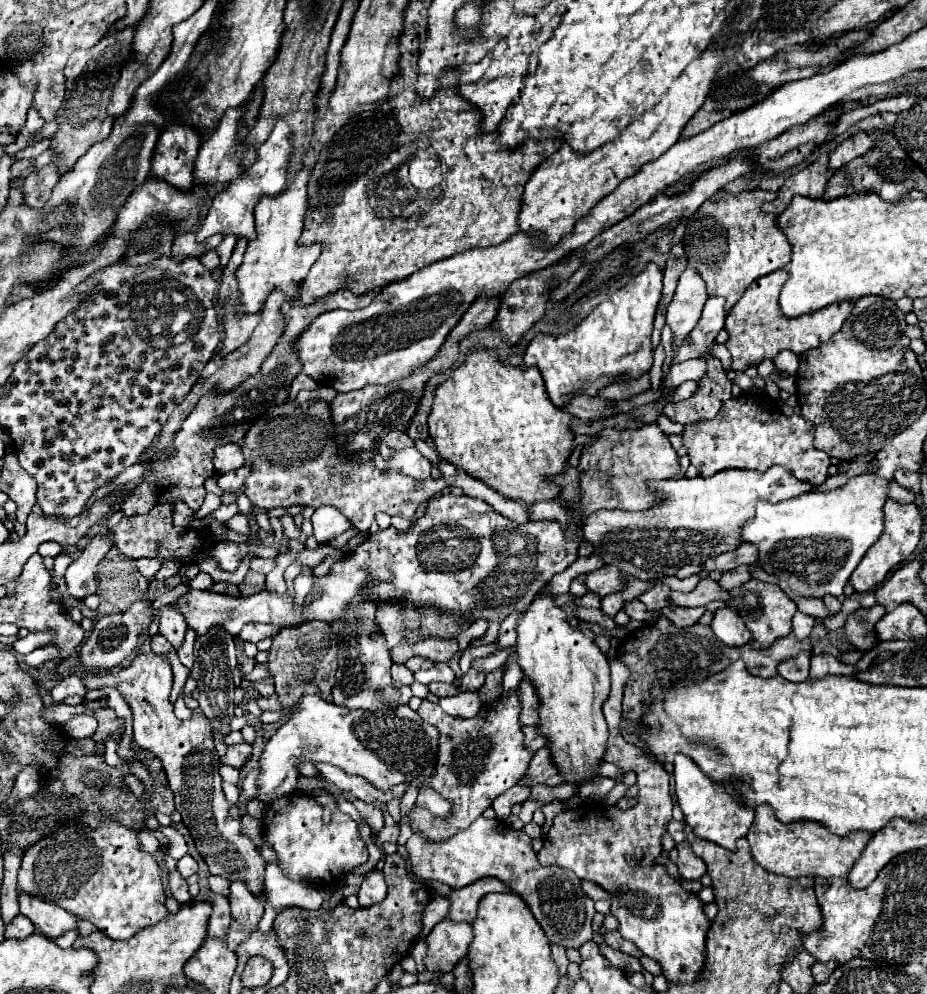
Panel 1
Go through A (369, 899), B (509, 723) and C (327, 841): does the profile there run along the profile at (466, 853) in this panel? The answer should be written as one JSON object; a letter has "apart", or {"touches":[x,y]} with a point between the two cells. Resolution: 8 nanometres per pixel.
{"A":"apart","B":{"touches":[450,836]},"C":"apart"}

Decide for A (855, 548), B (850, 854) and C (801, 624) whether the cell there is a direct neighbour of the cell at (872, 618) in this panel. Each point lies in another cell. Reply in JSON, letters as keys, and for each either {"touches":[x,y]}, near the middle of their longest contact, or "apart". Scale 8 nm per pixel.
{"A":"apart","B":"apart","C":"apart"}

